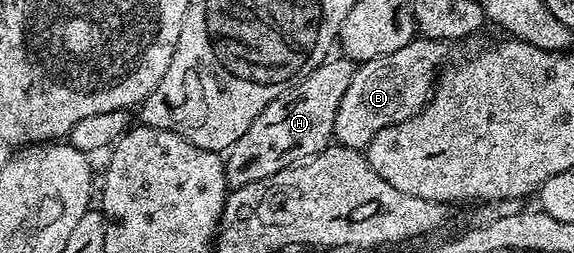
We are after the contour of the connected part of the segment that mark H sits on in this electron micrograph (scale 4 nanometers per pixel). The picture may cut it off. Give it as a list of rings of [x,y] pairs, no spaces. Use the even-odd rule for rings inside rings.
[[[325,59],[301,80],[301,96],[290,90],[275,98],[275,102],[268,104],[259,118],[247,126],[247,134],[231,145],[224,157],[225,182],[230,189],[247,186],[247,182],[259,182],[259,178],[271,178],[271,174],[279,174],[279,170],[309,160],[329,147],[339,102],[343,102],[343,94],[347,94],[355,71],[354,61],[333,59]]]

